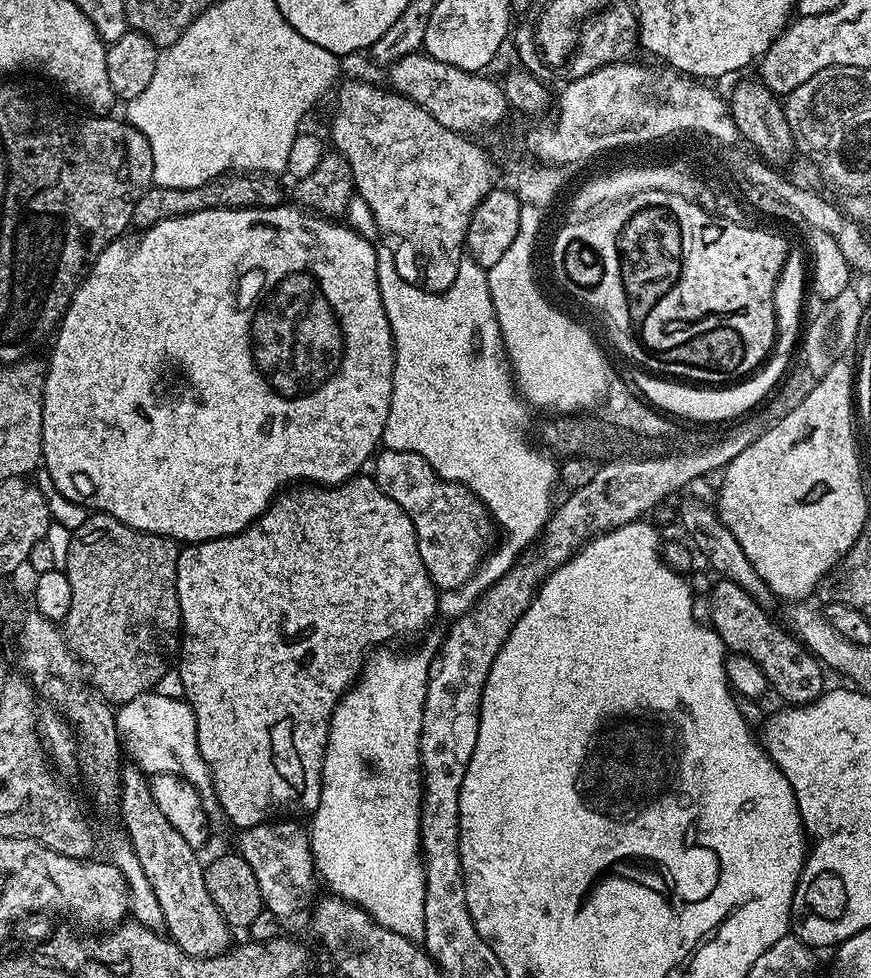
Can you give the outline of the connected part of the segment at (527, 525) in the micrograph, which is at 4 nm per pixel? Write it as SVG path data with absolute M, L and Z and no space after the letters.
M464 258L460 262L457 277L448 289L428 291L426 295L420 296L423 290L420 287L412 292L411 284L409 288L404 288L404 292L388 292L386 318L390 322L394 345L392 401L388 421L430 422L430 428L436 430L438 438L438 456L433 470L445 480L455 480L473 489L491 511L502 510L500 520L508 527L508 541L485 559L480 571L459 590L445 591L439 597L439 611L456 614L465 607L463 604L467 600L475 601L485 589L495 584L500 575L512 567L520 553L533 543L537 534L543 532L550 515L548 491L552 488L556 468L542 453L524 448L524 440L518 431L502 428L512 420L514 386L510 381L509 369L502 359L500 327L492 305L487 271L472 263L471 259Z

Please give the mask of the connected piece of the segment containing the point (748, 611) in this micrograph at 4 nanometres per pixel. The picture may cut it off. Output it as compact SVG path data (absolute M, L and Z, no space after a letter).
M720 578L712 588L712 621L711 627L720 635L725 649L729 653L740 653L746 658L752 659L761 667L767 680L767 687L776 690L777 694L791 705L799 706L815 701L825 691L824 675L825 669L820 660L816 658L795 635L787 636L774 621L769 611L766 611L750 598L749 594L734 582Z

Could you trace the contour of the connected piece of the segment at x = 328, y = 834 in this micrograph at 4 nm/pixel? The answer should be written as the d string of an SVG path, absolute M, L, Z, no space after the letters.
M388 646L377 647L363 661L358 679L340 697L336 708L332 711L332 721L328 724L328 745L324 747L324 779L320 789L320 805L316 807L314 813L314 819L316 819L314 851L323 879L325 876L329 886L336 891L333 893L339 899L356 905L361 911L371 916L373 923L381 924L386 930L397 932L399 936L412 938L415 937L415 932L417 935L424 931L425 865L422 863L420 815L416 812L416 804L422 800L420 732L424 726L424 703L428 694L430 656L429 653L424 652L391 652L390 649L384 647Z

